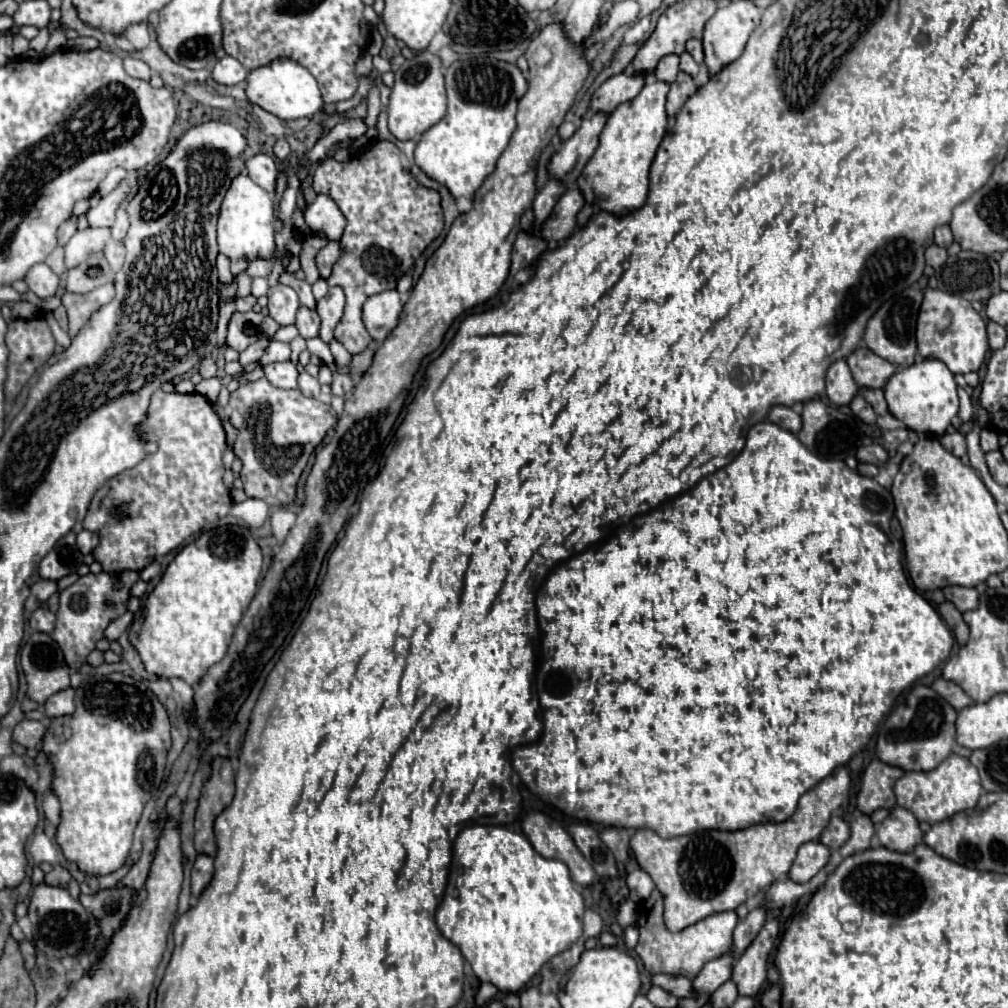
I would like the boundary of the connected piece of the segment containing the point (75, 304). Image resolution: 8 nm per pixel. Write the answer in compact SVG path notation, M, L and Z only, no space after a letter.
M106 283L86 295L64 293L62 305L68 309L68 319L70 319L68 335L74 339L74 335L78 335L78 331L88 323L90 315L98 311L98 307L110 303L110 299L114 299L114 283Z

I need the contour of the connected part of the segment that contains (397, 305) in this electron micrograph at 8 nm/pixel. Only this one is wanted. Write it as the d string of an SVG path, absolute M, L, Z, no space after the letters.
M396 289L382 291L366 299L362 319L374 341L382 343L386 339L386 335L398 325L402 309L404 309L404 303Z

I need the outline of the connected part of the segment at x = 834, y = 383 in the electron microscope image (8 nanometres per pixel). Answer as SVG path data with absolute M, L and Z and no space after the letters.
M844 359L830 365L826 373L826 393L834 405L850 405L858 393L858 385L854 383L854 377L850 375Z

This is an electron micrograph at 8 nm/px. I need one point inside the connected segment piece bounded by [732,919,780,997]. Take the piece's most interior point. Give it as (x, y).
(749, 974)

